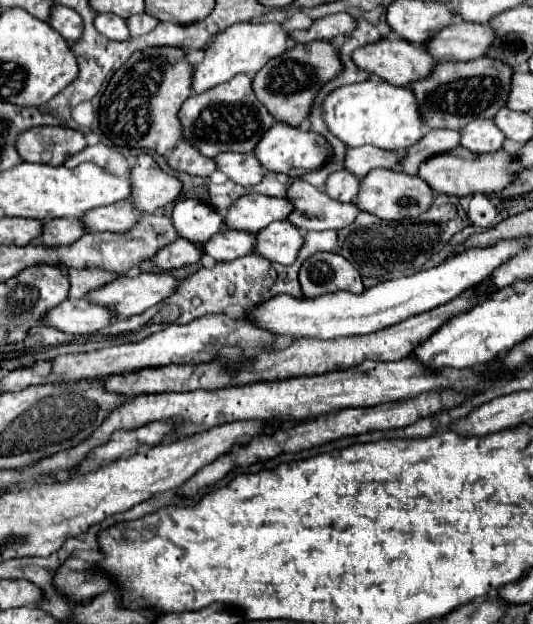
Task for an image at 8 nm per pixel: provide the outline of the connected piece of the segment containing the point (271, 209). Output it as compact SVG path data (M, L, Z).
M248 192L228 208L224 216L224 226L230 230L256 234L266 224L272 224L276 220L286 220L288 212L290 212L290 204L284 198Z

